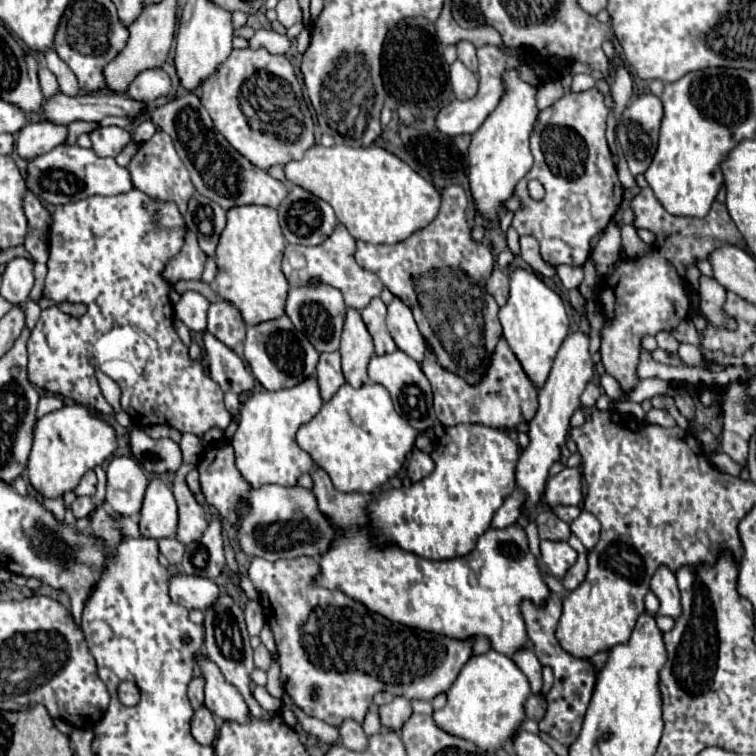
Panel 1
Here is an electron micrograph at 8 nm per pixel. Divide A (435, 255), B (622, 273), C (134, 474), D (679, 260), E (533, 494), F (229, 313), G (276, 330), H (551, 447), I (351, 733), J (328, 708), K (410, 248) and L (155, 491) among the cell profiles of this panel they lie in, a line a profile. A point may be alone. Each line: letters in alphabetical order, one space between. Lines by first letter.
A K
B D
C
E H
F
G
I
J
L

